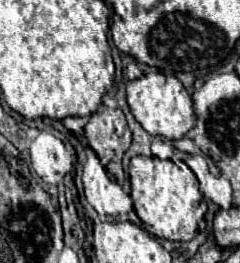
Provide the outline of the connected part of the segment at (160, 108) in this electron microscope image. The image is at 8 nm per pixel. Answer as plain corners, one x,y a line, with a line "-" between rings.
149,72
127,84
127,104
135,120
153,136
167,140
183,138
195,126
195,110
191,94
185,90
181,80
175,76
165,76
163,72

